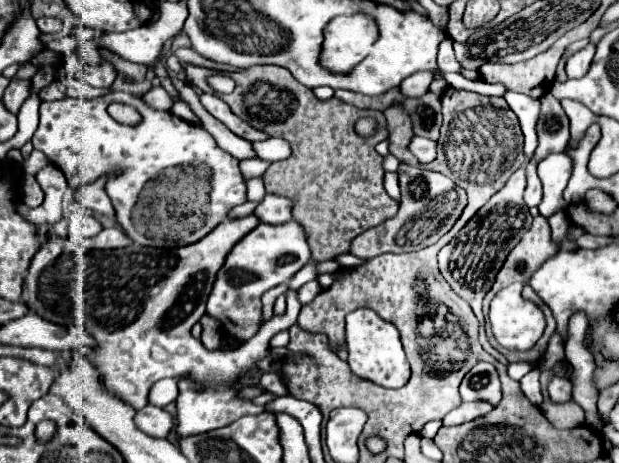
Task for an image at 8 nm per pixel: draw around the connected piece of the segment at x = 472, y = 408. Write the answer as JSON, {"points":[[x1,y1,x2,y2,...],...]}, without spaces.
{"points":[[462,402,460,406,456,406,454,410,450,410,444,418,442,418,442,424,462,424,462,422,470,422,478,416,484,416,486,412,490,412,492,404,486,404,486,402]]}

